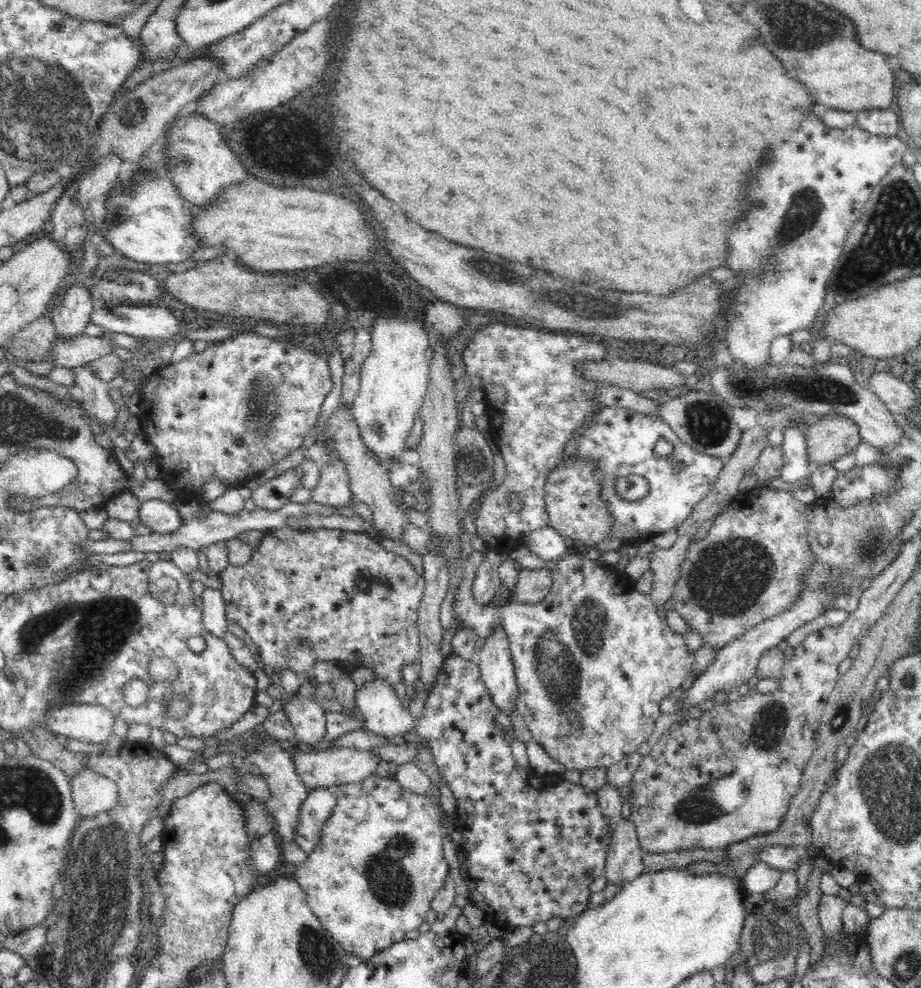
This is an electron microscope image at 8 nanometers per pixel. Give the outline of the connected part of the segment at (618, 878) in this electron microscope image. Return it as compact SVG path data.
M621 817L612 833L605 860L603 875L606 877L607 884L627 883L644 873L641 859L644 853L634 823L629 817L626 820Z

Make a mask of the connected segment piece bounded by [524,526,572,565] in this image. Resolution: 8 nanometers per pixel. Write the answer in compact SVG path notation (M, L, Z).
M550 526L530 532L530 535L524 538L524 542L533 554L536 554L542 561L550 565L572 551L566 545L566 540Z

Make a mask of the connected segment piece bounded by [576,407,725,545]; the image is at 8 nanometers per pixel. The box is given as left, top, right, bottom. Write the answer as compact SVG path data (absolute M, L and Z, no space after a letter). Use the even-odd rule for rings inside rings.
M604 407L599 413L591 417L591 425L583 432L581 438L578 439L579 447L576 457L586 459L596 463L598 467L598 475L601 478L603 486L603 500L607 504L607 508L613 517L615 528L611 536L606 538L618 538L622 541L630 541L631 544L639 545L646 540L662 535L669 530L677 529L681 526L694 512L694 508L710 495L714 484L718 481L718 475L723 468L725 460L708 456L706 453L696 452L691 446L680 440L680 437L660 418L657 414L654 416L646 416L622 407ZM660 440L666 440L673 446L671 456L666 460L660 460L654 454L654 448ZM674 463L682 464L680 470L674 469ZM637 474L643 476L650 485L650 494L642 500L625 500L618 495L616 484L619 477Z

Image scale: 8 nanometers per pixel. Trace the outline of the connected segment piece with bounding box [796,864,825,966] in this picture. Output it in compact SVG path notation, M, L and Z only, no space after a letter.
M813 864L809 878L805 883L806 894L796 905L796 919L806 932L811 948L810 966L818 965L824 956L825 934L819 921L819 900L823 895L819 887L822 875L821 870Z

